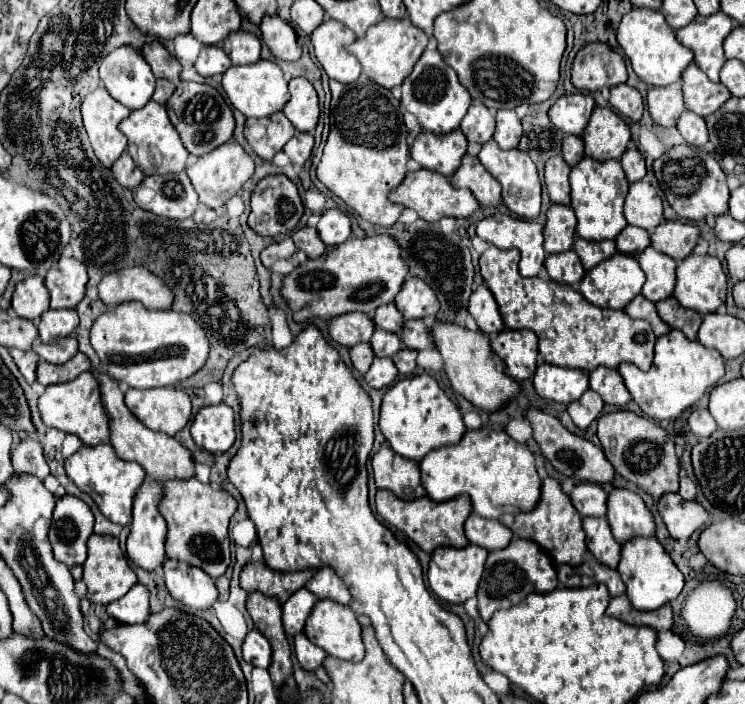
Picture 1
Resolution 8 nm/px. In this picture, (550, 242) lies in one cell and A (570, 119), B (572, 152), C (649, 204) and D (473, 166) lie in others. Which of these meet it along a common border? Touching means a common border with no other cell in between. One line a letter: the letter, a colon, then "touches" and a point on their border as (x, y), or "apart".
A: apart
B: apart
C: apart
D: apart

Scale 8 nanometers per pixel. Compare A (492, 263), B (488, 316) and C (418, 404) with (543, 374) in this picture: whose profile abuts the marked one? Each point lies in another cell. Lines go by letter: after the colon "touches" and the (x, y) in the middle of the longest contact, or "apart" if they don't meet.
A: touches (565, 367)
B: apart
C: apart

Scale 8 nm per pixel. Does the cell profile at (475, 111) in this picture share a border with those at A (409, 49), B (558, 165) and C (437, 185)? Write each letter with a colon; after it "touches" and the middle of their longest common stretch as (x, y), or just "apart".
A: apart
B: apart
C: apart

